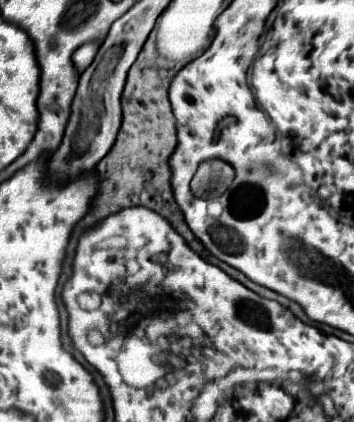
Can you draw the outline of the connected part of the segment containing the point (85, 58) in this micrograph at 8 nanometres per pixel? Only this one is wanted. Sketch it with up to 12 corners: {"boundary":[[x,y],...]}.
{"boundary":[[99,43],[81,45],[73,53],[79,71],[91,65]]}

